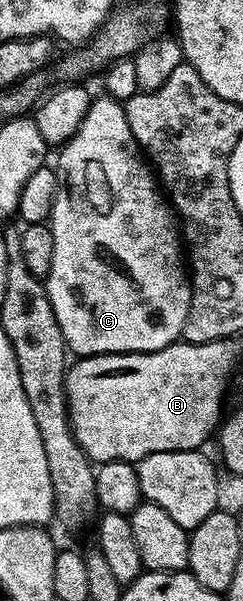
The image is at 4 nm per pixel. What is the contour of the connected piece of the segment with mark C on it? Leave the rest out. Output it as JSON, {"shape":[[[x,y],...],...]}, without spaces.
{"shape":[[[106,95],[96,96],[91,102],[81,127],[70,137],[66,145],[58,150],[58,153],[59,190],[55,196],[53,211],[49,218],[49,224],[53,231],[53,267],[45,278],[45,284],[49,303],[53,303],[53,315],[57,315],[57,327],[61,327],[61,335],[65,339],[68,350],[79,357],[94,357],[96,353],[161,351],[165,347],[176,344],[183,335],[185,315],[189,315],[189,299],[191,298],[189,269],[185,264],[181,229],[177,224],[176,214],[173,212],[168,198],[161,192],[160,182],[157,180],[152,166],[141,156],[141,150],[135,141],[133,131],[129,131],[129,119],[125,119],[122,104]]]}

